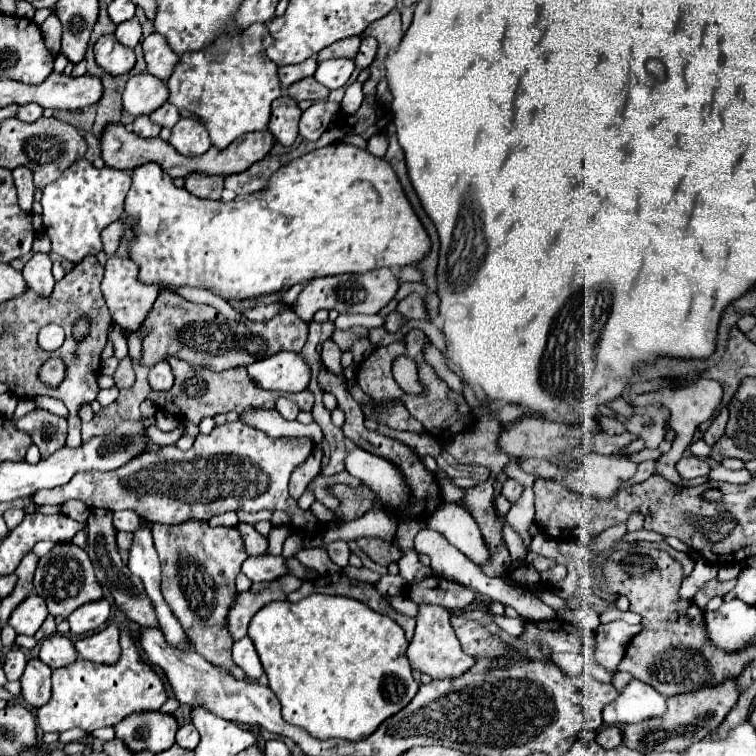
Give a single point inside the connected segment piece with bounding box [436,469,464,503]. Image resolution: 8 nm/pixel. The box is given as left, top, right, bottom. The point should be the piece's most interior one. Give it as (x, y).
(452, 494)

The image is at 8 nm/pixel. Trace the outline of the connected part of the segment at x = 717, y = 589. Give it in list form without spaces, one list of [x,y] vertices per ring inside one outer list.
[[[712,579],[712,581],[708,581],[708,583],[704,583],[702,587],[700,587],[700,591],[696,593],[696,597],[694,597],[694,603],[700,607],[700,609],[704,609],[704,605],[712,599],[712,597],[716,597],[716,595],[726,595],[730,589],[734,589],[734,585],[736,585],[736,579],[734,581],[718,581],[718,579]]]

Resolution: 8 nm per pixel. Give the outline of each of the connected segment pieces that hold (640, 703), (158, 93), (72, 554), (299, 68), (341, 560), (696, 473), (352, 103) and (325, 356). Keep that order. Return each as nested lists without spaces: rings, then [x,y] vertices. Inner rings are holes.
[[[630,679],[630,683],[618,693],[618,699],[604,705],[602,719],[606,725],[620,723],[638,723],[666,711],[666,697],[662,697],[652,685],[642,683],[638,679]]]
[[[140,73],[140,75],[132,75],[126,83],[122,101],[124,101],[124,109],[138,117],[138,115],[150,115],[152,111],[156,111],[160,105],[166,103],[168,99],[168,87],[164,81],[156,79],[150,73]]]
[[[60,543],[58,547],[54,547],[48,555],[44,555],[40,559],[36,575],[34,575],[34,591],[36,591],[36,595],[40,595],[46,601],[48,611],[54,617],[56,615],[68,617],[80,605],[102,599],[102,587],[96,581],[94,567],[90,563],[88,553],[72,543]]]
[[[310,57],[306,59],[304,63],[298,63],[298,65],[286,65],[286,67],[280,67],[278,69],[278,77],[280,77],[280,85],[282,89],[288,89],[292,83],[300,81],[300,79],[306,79],[306,77],[312,77],[314,71],[316,71],[316,59]]]
[[[335,541],[325,546],[330,559],[341,568],[348,565],[350,549],[345,541]]]
[[[682,457],[676,463],[676,471],[686,481],[696,479],[696,477],[704,477],[710,471],[710,461],[708,459],[698,459],[698,457]]]
[[[352,83],[348,89],[346,89],[346,95],[344,95],[344,99],[342,99],[342,103],[340,103],[340,107],[342,107],[342,111],[344,113],[354,113],[358,107],[360,107],[360,103],[362,103],[362,83]]]
[[[328,339],[328,341],[322,343],[322,353],[320,353],[320,357],[322,357],[324,367],[326,367],[330,373],[334,373],[334,375],[338,375],[338,377],[344,379],[344,369],[342,369],[342,365],[340,365],[342,351],[340,351],[340,347],[338,347],[332,339]]]

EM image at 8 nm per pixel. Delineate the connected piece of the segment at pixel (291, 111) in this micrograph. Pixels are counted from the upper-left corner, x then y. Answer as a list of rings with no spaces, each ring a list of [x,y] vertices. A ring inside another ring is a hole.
[[[282,95],[272,103],[272,117],[268,129],[278,143],[290,147],[298,137],[300,117],[302,117],[302,109],[298,107],[298,103],[292,97]]]

